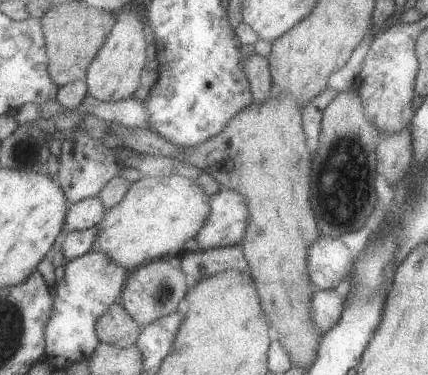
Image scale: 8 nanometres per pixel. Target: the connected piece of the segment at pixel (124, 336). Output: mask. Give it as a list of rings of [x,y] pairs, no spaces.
[[[122,303],[114,305],[108,311],[108,315],[104,315],[97,325],[102,342],[114,344],[122,349],[138,345],[143,330],[144,327],[138,323],[137,319],[134,319]]]

